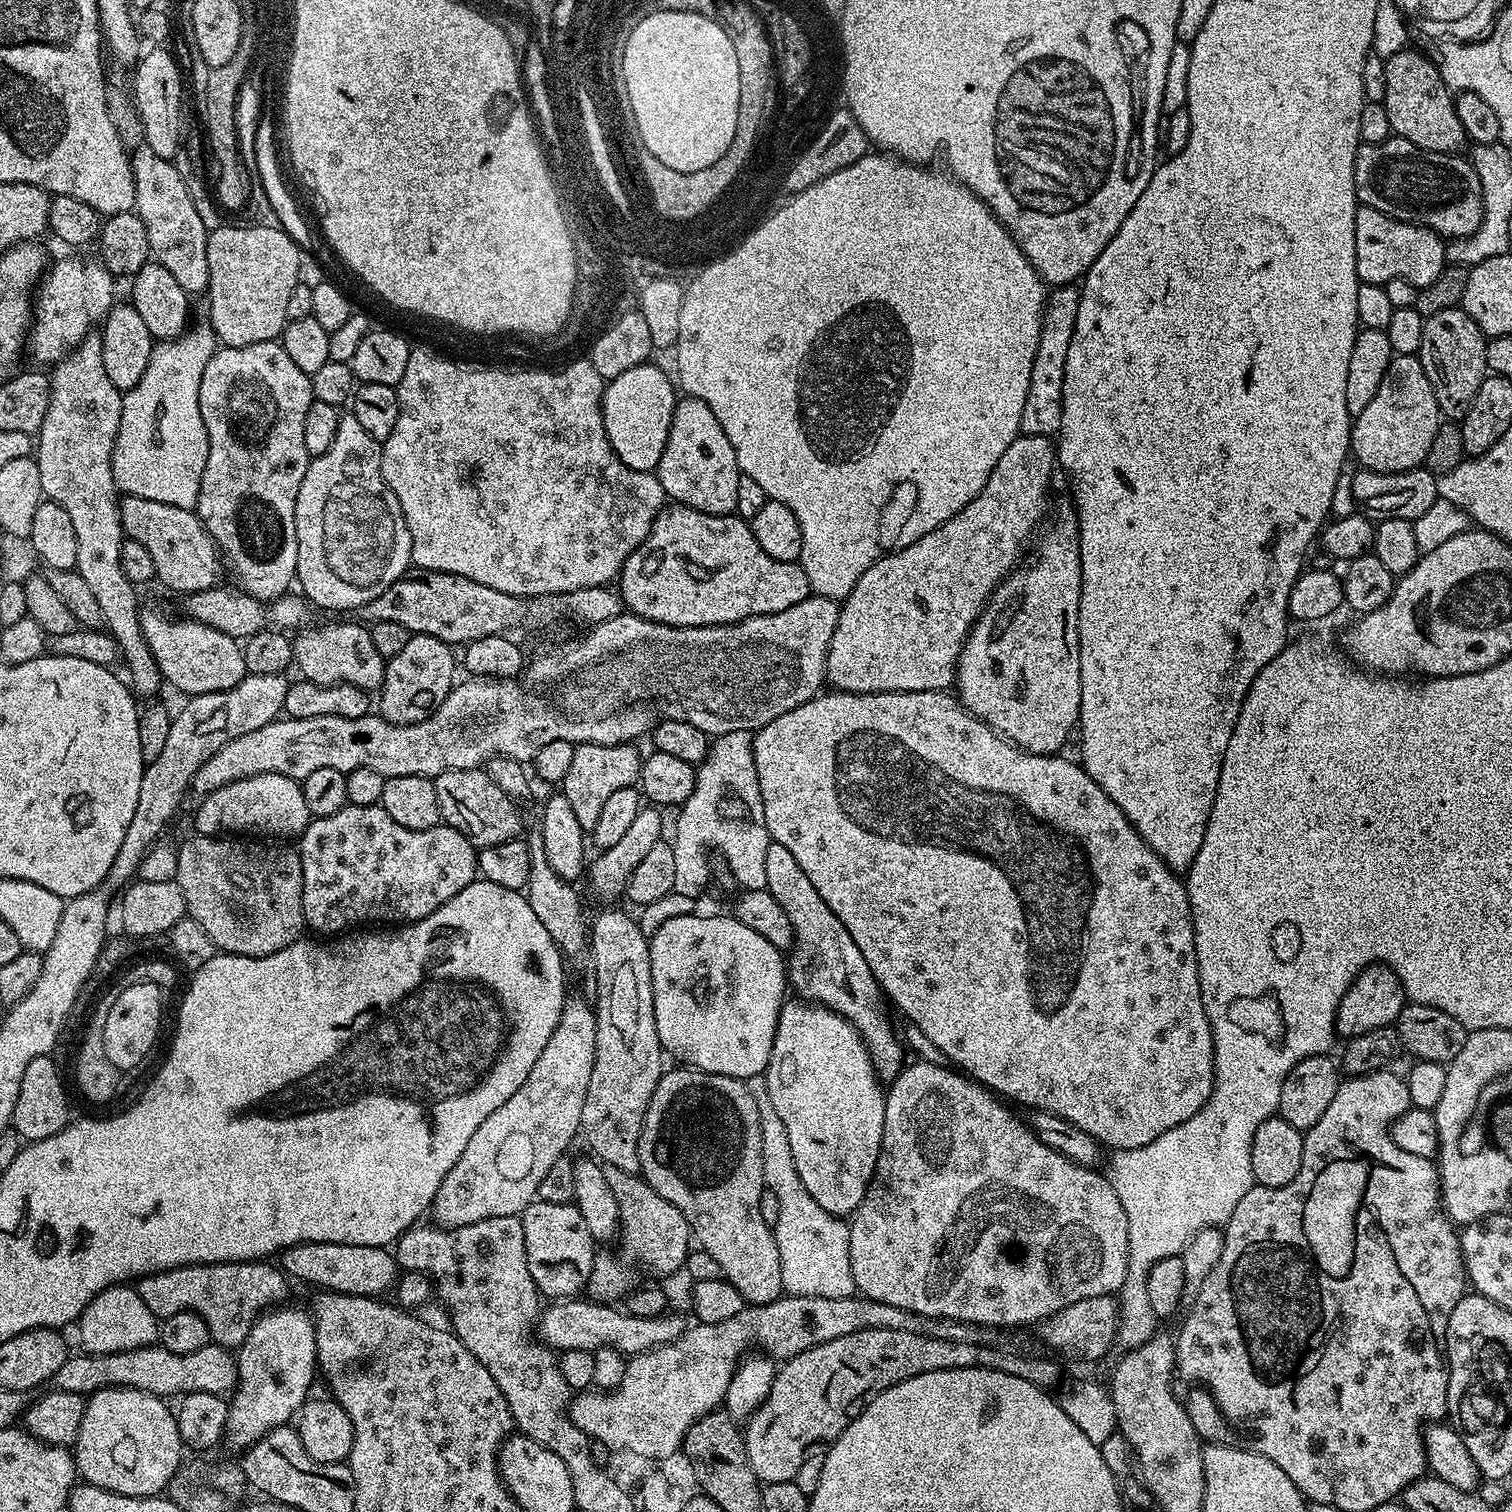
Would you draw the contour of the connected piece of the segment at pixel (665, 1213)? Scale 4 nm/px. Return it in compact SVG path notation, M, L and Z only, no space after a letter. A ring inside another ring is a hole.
M609 1164L604 1165L604 1173L606 1182L610 1182L610 1190L614 1190L614 1198L618 1198L620 1232L624 1236L625 1254L660 1276L668 1276L676 1271L679 1273L690 1251L688 1219L670 1202L666 1202L666 1198L659 1196L643 1176L618 1170L618 1166Z

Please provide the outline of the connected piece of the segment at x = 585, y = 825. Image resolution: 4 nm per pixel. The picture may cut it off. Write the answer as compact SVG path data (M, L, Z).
M634 744L576 745L574 759L562 785L562 794L566 802L570 802L570 807L574 809L574 815L585 834L590 834L597 825L606 798L612 797L618 790L633 787L639 781L642 752L639 752Z

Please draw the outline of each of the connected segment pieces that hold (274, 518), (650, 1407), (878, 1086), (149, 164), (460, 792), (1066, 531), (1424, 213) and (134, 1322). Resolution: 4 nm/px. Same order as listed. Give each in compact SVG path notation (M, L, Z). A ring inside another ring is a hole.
M276 340L241 348L217 347L210 362L206 362L206 370L202 370L198 402L202 422L206 422L208 457L194 511L220 549L227 571L229 568L237 576L235 587L259 600L277 600L296 579L298 534L294 506L310 459L302 426L306 426L306 410L310 410L313 399L312 377L290 362L290 354Z
M853 1294L846 1298L814 1298L813 1296L789 1296L781 1295L779 1300L770 1302L769 1304L758 1304L755 1306L745 1307L743 1312L739 1312L734 1318L730 1318L730 1322L718 1322L717 1324L701 1324L693 1323L685 1331L684 1335L679 1340L663 1344L661 1348L652 1348L649 1352L642 1352L639 1356L633 1356L625 1363L624 1373L622 1374L622 1382L619 1388L611 1390L584 1390L573 1399L568 1405L568 1416L574 1422L574 1426L578 1426L578 1430L582 1430L592 1440L604 1442L606 1446L612 1449L613 1452L630 1450L631 1453L642 1454L651 1458L653 1461L664 1460L667 1456L672 1456L675 1452L679 1453L684 1447L684 1439L690 1430L690 1426L694 1426L694 1422L698 1422L698 1418L702 1418L706 1414L717 1411L724 1403L724 1395L730 1386L730 1380L736 1373L736 1366L744 1359L746 1353L757 1344L761 1353L767 1354L777 1362L793 1360L798 1354L802 1354L806 1350L810 1350L814 1346L822 1346L826 1342L834 1342L834 1338L846 1338L846 1334L854 1334L862 1330L906 1330L910 1334L922 1334L930 1338L946 1338L950 1342L966 1342L967 1344L982 1344L985 1346L995 1345L997 1342L997 1333L991 1328L981 1328L979 1324L964 1324L960 1320L937 1320L935 1316L919 1316L917 1312L910 1310L902 1310L898 1306L886 1306L886 1302L878 1302L877 1300L869 1300L868 1297L859 1294Z
M799 998L785 999L774 1034L774 1046L770 1050L766 1079L770 1102L774 1102L774 1110L778 1113L778 1118L782 1118L782 1126L786 1126L786 1134L790 1137L790 1151L794 1154L794 1166L798 1166L798 1178L802 1178L802 1186L806 1186L806 1190L810 1190L810 1198L814 1198L814 1202L818 1202L818 1206L822 1206L822 1210L841 1218L851 1217L862 1202L868 1189L868 1183L871 1182L872 1175L876 1172L876 1163L882 1146L884 1119L886 1118L886 1102L884 1101L886 1088L880 1077L876 1075L872 1055L869 1054L868 1047L864 1045L860 1031L848 1019L839 1016L834 1010L821 1008L818 1004L809 1004L808 1001Z
M114 86L108 88L108 113L110 122L114 122L114 130L118 130L120 141L125 148L131 150L132 173L136 179L134 211L142 218L142 226L146 226L146 238L150 238L151 259L166 266L166 270L174 274L174 279L184 292L207 293L210 262L206 262L206 242L209 233L206 226L202 226L202 217L194 207L190 190L186 190L186 182L182 182L182 174L178 174L173 161L158 158L158 154L154 154L154 150L150 150L150 146L143 143L144 131L140 115L131 95L125 89L123 92Z
M483 767L443 772L441 776L435 777L434 783L441 821L461 832L477 849L498 846L521 835L517 801L507 796L502 786L498 786L498 782L494 782L494 778L490 778Z
M1071 507L1064 508L1056 516L1056 521L1044 532L1040 545L1036 548L1037 560L1029 568L1017 567L1009 572L1004 581L992 591L992 597L980 611L980 617L974 622L970 634L960 651L956 663L956 679L954 692L964 709L973 712L979 720L1009 740L1024 752L1033 752L1050 756L1061 751L1060 748L1068 739L1073 739L1080 722L1080 699L1082 698L1082 678L1080 677L1080 647L1078 646L1078 606L1080 605L1080 591L1082 590L1082 566L1080 565L1080 524L1076 521L1075 511Z
M1395 134L1377 144L1361 143L1354 162L1354 186L1363 207L1420 224L1441 238L1474 235L1484 214L1482 185L1463 155L1428 152Z
M113 1284L102 1290L86 1306L78 1321L80 1344L88 1354L114 1354L135 1348L150 1348L157 1343L160 1326L158 1318L150 1314L146 1302L136 1293L135 1287Z

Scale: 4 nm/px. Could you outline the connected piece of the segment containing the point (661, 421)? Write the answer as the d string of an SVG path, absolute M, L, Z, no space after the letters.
M645 362L605 383L600 405L606 438L610 438L614 454L618 454L620 461L630 470L655 472L662 450L666 450L666 438L670 438L670 422L678 399L677 385L669 376L662 369L655 368L652 362Z

